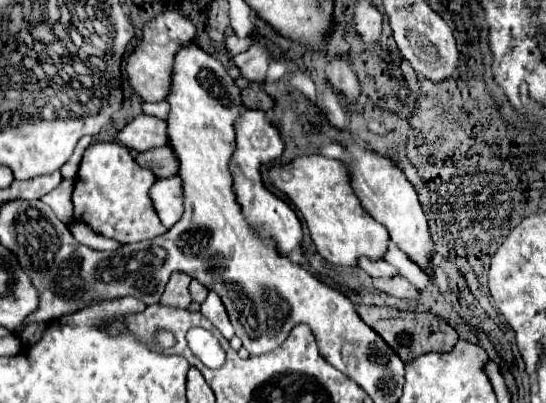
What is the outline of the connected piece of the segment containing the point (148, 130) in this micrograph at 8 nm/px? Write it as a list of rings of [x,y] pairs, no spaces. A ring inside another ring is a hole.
[[[141,114],[119,132],[119,142],[133,152],[145,152],[167,144],[167,122]]]

